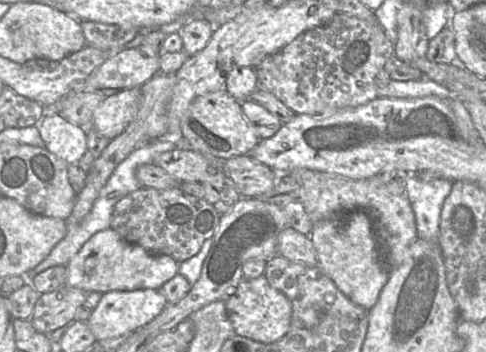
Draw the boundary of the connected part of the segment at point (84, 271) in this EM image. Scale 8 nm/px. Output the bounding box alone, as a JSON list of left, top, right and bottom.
[65,227,179,293]

